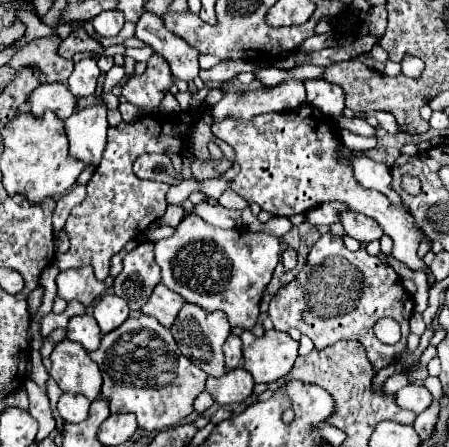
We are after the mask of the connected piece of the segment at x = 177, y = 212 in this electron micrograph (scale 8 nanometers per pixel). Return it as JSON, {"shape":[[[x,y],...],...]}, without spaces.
{"shape":[[[170,204],[166,214],[158,220],[158,224],[166,224],[166,226],[174,226],[176,228],[182,222],[182,218],[184,218],[184,208],[176,206],[176,204]]]}

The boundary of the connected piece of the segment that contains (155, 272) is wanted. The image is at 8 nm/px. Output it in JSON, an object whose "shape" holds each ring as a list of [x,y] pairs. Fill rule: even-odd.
{"shape":[[[142,242],[124,256],[124,268],[114,278],[114,294],[124,298],[132,312],[140,312],[158,282],[160,268],[154,262],[154,242]]]}

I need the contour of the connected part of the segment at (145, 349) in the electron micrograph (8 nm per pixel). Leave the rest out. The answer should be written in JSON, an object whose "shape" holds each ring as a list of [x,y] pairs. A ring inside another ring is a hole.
{"shape":[[[130,316],[118,330],[102,336],[100,348],[90,352],[90,358],[100,366],[104,384],[102,396],[110,400],[112,412],[134,412],[138,426],[144,430],[166,430],[194,412],[194,400],[204,392],[208,374],[194,366],[176,346],[170,330],[156,318]]]}

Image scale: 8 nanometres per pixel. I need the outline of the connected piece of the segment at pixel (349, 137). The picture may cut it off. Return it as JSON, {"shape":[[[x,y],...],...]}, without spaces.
{"shape":[[[341,129],[340,140],[345,146],[352,148],[353,150],[369,150],[374,148],[377,145],[377,137],[361,137],[355,134],[352,134],[348,130]]]}

